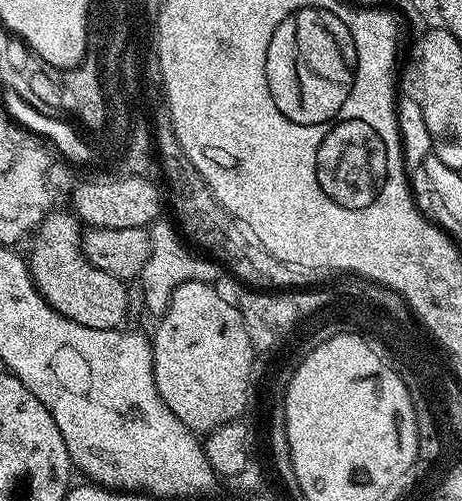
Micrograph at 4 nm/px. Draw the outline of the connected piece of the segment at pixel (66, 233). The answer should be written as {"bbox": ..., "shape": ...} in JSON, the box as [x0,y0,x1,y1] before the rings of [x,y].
{"bbox":[28,211,129,330],"shape":[[[50,211],[36,229],[33,253],[28,253],[29,273],[39,294],[60,316],[91,326],[95,330],[121,328],[129,312],[129,292],[126,281],[115,278],[87,262],[81,249],[83,224],[72,211]]]}

